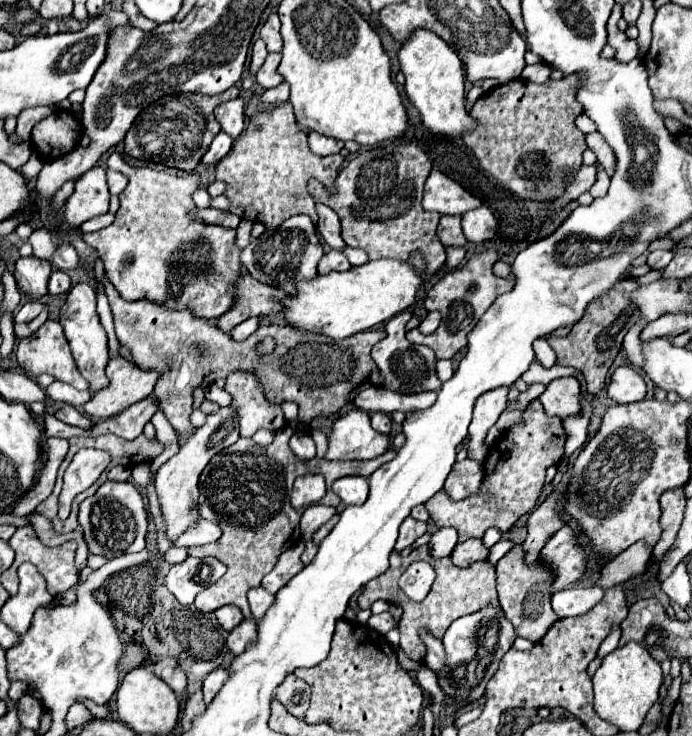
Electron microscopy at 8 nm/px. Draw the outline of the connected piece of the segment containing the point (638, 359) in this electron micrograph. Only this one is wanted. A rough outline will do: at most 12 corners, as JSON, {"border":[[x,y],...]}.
{"border":[[645,322],[629,328],[623,340],[631,364],[643,364],[641,334]]}

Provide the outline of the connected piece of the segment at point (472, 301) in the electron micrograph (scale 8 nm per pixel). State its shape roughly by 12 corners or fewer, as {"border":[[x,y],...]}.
{"border":[[495,248],[473,254],[427,290],[441,312],[433,334],[407,332],[411,344],[453,358],[475,322],[511,280],[493,274]]}

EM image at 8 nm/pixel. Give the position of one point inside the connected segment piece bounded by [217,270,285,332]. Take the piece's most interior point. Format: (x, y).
(252, 298)

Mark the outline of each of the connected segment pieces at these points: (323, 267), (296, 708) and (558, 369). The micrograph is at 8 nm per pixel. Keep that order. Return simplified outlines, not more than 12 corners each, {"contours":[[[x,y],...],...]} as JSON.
{"contours":[[[329,250],[317,264],[319,274],[349,270],[349,260],[339,250]],[[289,674],[277,700],[295,718],[309,708],[307,682]],[[539,360],[521,376],[529,382],[551,382],[573,376],[573,368],[543,368]]]}

